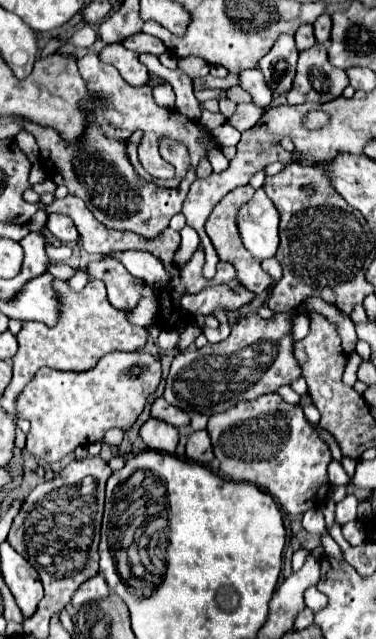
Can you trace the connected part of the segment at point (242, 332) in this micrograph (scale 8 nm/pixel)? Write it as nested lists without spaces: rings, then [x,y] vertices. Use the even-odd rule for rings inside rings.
[[[309,297],[297,309],[291,309],[287,313],[275,313],[271,319],[263,319],[255,313],[243,315],[241,319],[237,319],[231,329],[231,335],[225,341],[213,345],[207,343],[205,347],[193,351],[181,351],[171,363],[163,397],[169,405],[185,409],[187,413],[213,415],[241,401],[253,401],[265,393],[277,393],[277,389],[283,385],[291,385],[301,377],[301,365],[297,365],[297,359],[293,357],[293,319],[307,311],[325,315],[335,325],[343,341],[345,353],[351,355],[355,351],[357,333],[351,319],[347,319],[347,315],[343,315],[333,303],[321,301],[319,297]],[[261,341],[267,345],[265,351],[241,353],[241,349],[259,345]]]

